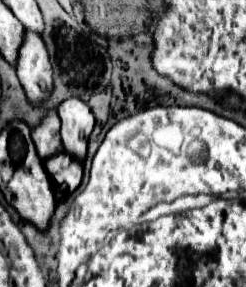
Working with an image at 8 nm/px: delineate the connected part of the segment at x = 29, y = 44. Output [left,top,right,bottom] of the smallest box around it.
[17,31,53,103]

